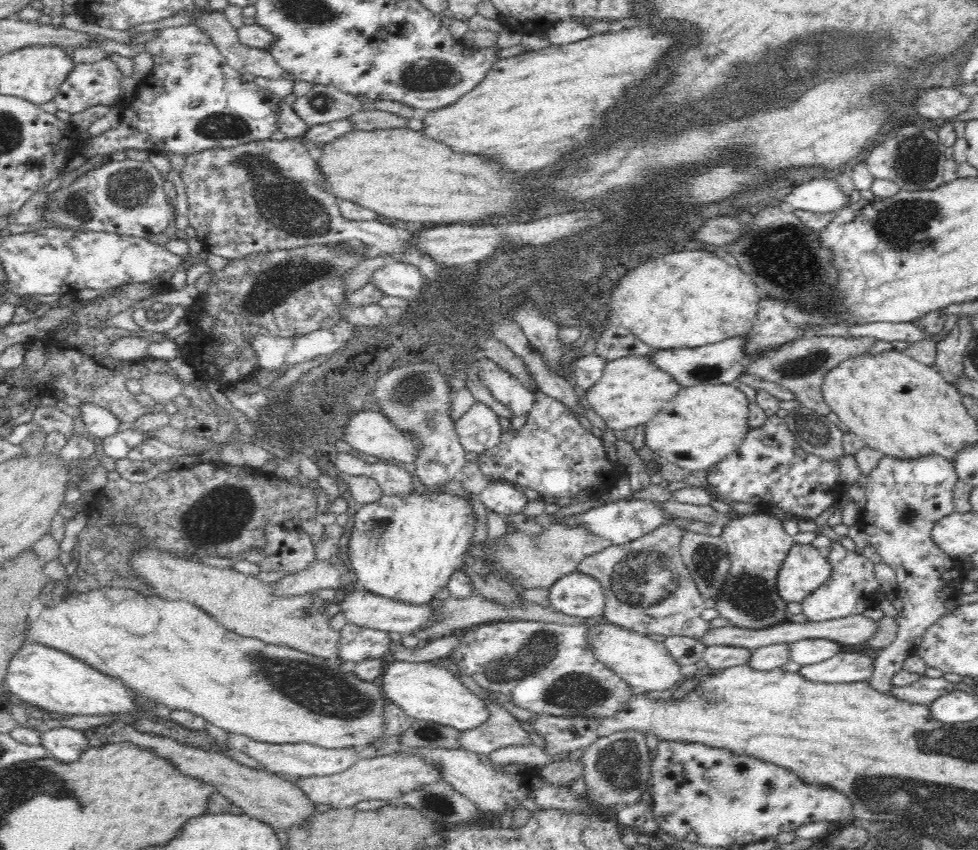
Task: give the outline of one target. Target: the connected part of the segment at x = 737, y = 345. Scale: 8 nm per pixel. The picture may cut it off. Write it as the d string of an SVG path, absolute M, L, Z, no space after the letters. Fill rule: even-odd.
M740 336L740 338L728 338L724 342L716 342L716 344L698 348L653 349L648 357L664 372L672 374L682 386L698 386L702 383L730 385L745 372L746 353L744 353L744 345L745 336Z

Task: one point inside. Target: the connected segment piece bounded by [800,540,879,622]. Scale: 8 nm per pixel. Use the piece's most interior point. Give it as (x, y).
(852, 588)

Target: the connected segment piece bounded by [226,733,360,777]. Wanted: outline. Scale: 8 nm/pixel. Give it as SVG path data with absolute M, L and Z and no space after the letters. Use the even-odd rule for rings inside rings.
M229 733L227 747L236 749L249 757L257 760L265 770L270 773L290 774L299 777L309 776L332 776L348 770L360 760L359 750L351 747L348 749L324 749L322 747L299 743L298 745L268 745L268 743L258 742L250 739L246 735Z

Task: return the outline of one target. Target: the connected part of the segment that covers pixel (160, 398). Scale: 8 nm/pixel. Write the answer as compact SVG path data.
M149 371L142 379L139 379L139 383L141 392L151 396L159 408L176 396L180 396L185 385L176 374L169 374L166 371Z

